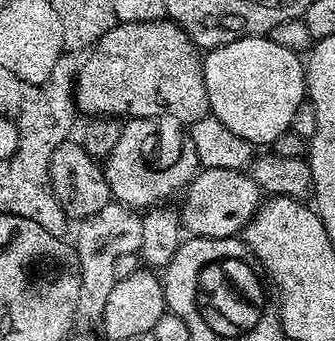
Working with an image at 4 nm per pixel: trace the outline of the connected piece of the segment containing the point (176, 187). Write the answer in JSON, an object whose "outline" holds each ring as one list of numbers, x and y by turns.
{"outline":[[144,118,128,119,127,129,119,136,115,149,103,159,103,169,110,195,124,206,132,206,137,212,160,207,168,203,165,201,175,197,177,193,178,197,193,181,199,169,195,144,192,140,185,142,181,155,170,166,165,166,162,170,149,166,149,157,157,146,157,130,153,126,156,125,147,124]]}

